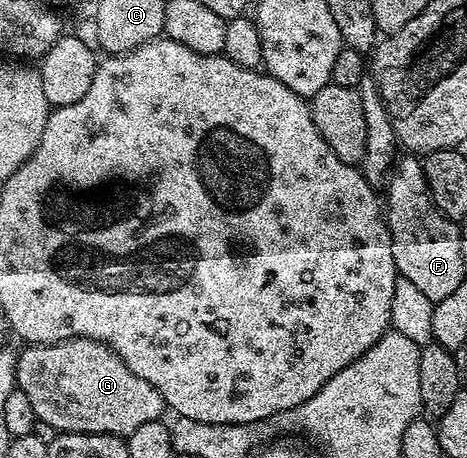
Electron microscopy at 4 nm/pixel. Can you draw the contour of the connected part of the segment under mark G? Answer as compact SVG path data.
M71 338L49 346L28 344L16 360L16 385L26 392L37 419L65 434L113 434L119 438L134 433L142 424L163 419L166 407L162 396L138 376L134 376L121 358L103 342L89 338Z

